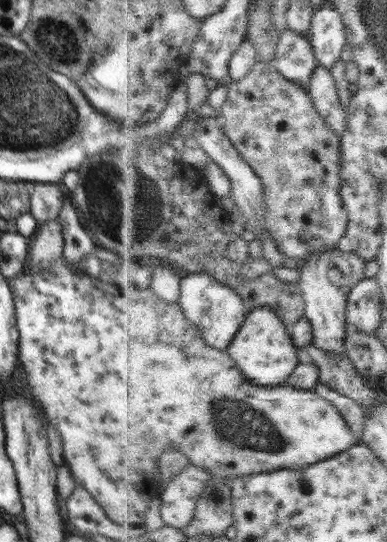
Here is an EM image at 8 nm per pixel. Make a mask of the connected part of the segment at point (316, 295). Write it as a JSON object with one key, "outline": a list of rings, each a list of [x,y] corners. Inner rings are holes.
{"outline":[[[338,248],[319,251],[306,259],[300,269],[300,284],[307,302],[306,316],[314,325],[314,344],[330,354],[346,354],[348,333],[348,305],[352,288],[367,278],[369,262],[356,252],[342,252]]]}

